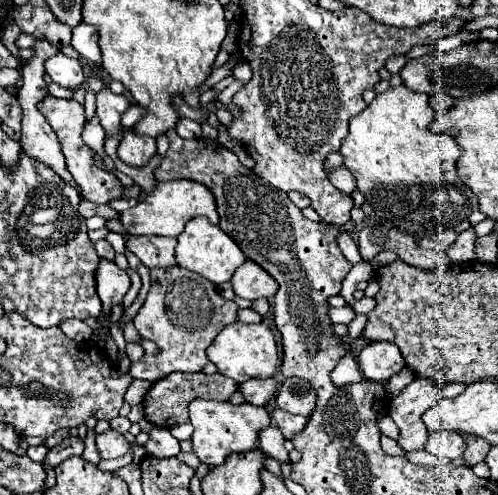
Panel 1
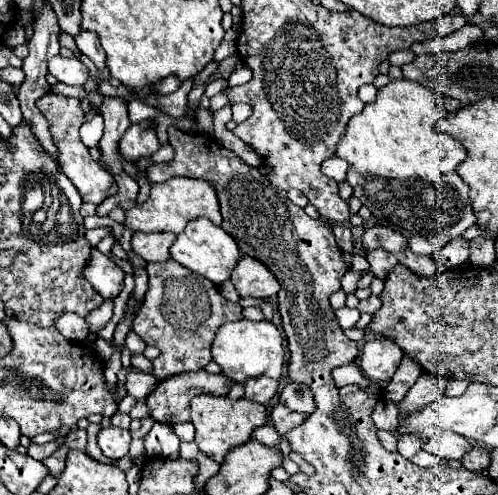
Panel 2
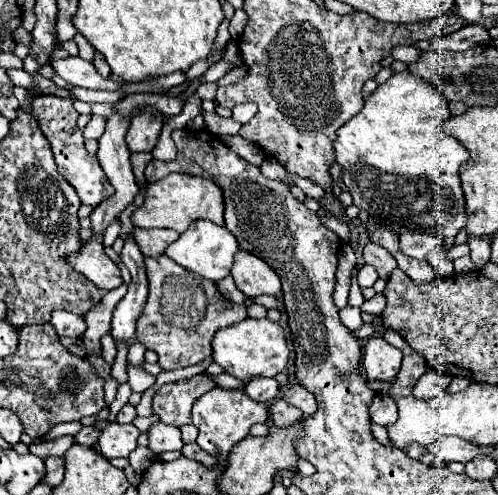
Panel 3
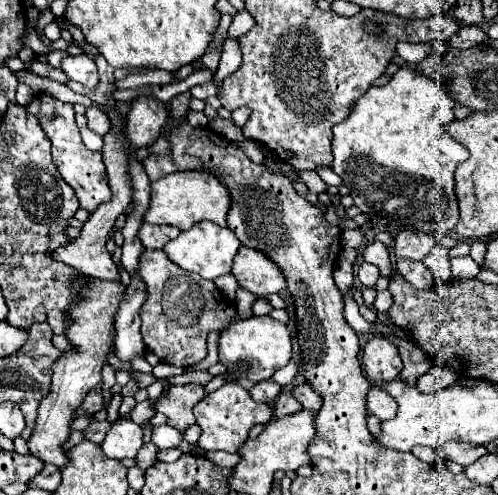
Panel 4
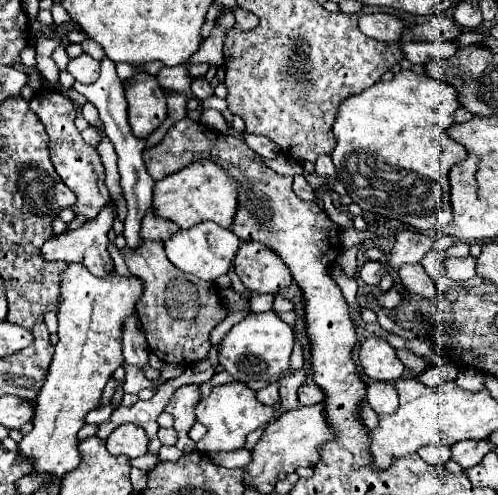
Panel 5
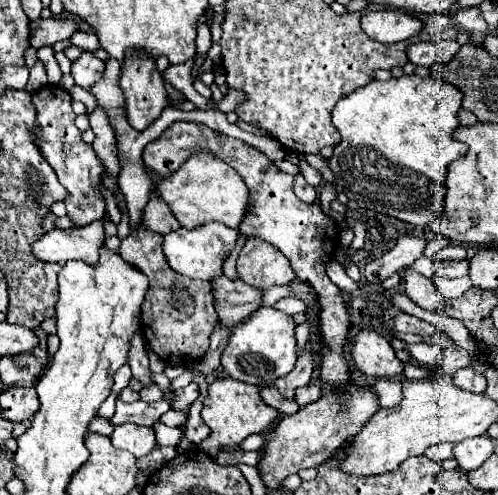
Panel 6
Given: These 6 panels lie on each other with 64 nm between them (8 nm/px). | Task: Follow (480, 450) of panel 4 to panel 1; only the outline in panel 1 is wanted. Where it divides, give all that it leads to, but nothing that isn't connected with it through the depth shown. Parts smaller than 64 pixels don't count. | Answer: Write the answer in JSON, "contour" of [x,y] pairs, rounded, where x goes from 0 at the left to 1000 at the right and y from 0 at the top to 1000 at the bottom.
{"contour":[[[871,873],[859,881],[859,893],[855,893],[855,909],[876,917],[880,925],[888,929],[916,929],[928,921],[936,897],[932,897],[932,885],[920,877],[920,873]]]}

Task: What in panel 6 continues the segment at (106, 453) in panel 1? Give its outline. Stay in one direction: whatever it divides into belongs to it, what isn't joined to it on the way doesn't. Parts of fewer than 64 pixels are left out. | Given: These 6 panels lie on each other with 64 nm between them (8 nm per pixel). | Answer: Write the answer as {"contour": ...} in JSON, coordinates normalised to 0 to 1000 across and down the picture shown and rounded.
{"contour":[[[241,857],[241,861],[233,861],[221,889],[225,889],[229,905],[257,909],[273,925],[297,917],[313,901],[309,869],[293,865],[293,861],[273,861],[273,857]]]}

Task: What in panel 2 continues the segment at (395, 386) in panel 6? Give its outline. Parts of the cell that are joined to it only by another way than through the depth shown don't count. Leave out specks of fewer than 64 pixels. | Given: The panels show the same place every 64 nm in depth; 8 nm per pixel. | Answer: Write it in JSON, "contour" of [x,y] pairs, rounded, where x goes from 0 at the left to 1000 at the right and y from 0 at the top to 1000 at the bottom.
{"contour":[[[767,808],[759,812],[755,828],[747,832],[747,848],[763,869],[779,869],[779,873],[795,873],[799,865],[799,844],[795,844],[795,820],[783,808]]]}

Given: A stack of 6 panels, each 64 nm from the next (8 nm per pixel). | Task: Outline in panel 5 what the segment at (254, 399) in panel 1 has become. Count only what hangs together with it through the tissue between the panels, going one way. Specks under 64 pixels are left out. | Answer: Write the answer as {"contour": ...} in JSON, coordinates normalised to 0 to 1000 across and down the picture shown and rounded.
{"contour":[[[538,776],[530,780],[526,788],[514,792],[514,804],[534,816],[534,820],[546,820],[546,824],[562,824],[562,800],[558,800],[558,776]]]}

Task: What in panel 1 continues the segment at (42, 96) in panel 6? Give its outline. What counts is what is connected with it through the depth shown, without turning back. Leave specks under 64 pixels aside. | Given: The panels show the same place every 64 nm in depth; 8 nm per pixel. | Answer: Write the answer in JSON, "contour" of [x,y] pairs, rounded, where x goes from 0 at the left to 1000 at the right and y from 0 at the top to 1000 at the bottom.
{"contour":[[[92,194],[76,206],[76,222],[92,234],[96,251],[116,271],[116,283],[124,291],[124,307],[133,315],[133,335],[137,335],[141,352],[149,356],[149,364],[157,368],[157,376],[165,380],[165,396],[181,408],[193,408],[193,412],[217,412],[221,404],[241,400],[249,376],[241,372],[241,364],[225,347],[193,335],[193,327],[189,327],[193,307],[185,299],[177,299],[165,283],[165,259],[169,259],[169,246],[173,246],[169,218],[149,202],[124,202],[124,198]]]}

